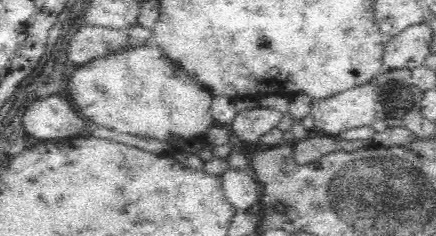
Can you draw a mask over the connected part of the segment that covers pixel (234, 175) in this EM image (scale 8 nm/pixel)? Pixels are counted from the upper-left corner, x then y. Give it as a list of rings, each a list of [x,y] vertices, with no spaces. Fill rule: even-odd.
[[[229,168],[221,176],[221,188],[227,202],[237,211],[247,211],[260,202],[257,182],[250,169],[233,170]]]

